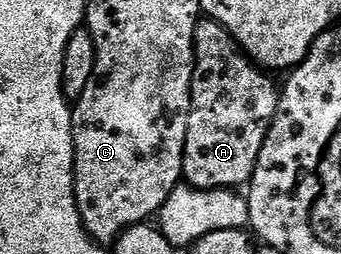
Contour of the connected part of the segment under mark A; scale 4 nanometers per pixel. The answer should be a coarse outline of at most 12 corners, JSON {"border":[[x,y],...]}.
{"border":[[197,20],[181,173],[241,189],[279,83],[223,25]]}

